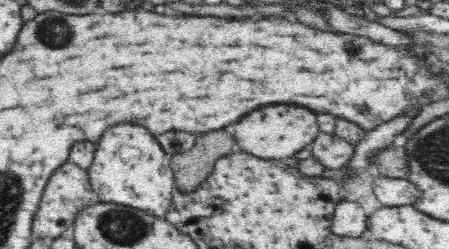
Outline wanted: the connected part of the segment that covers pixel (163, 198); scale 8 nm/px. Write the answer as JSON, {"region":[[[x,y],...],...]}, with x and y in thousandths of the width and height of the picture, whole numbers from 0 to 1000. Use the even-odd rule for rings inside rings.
{"region":[[[261,494],[229,526],[212,639],[198,671],[200,743],[232,815],[298,831],[359,871],[390,779],[381,631],[363,606],[332,518],[301,494]]]}

